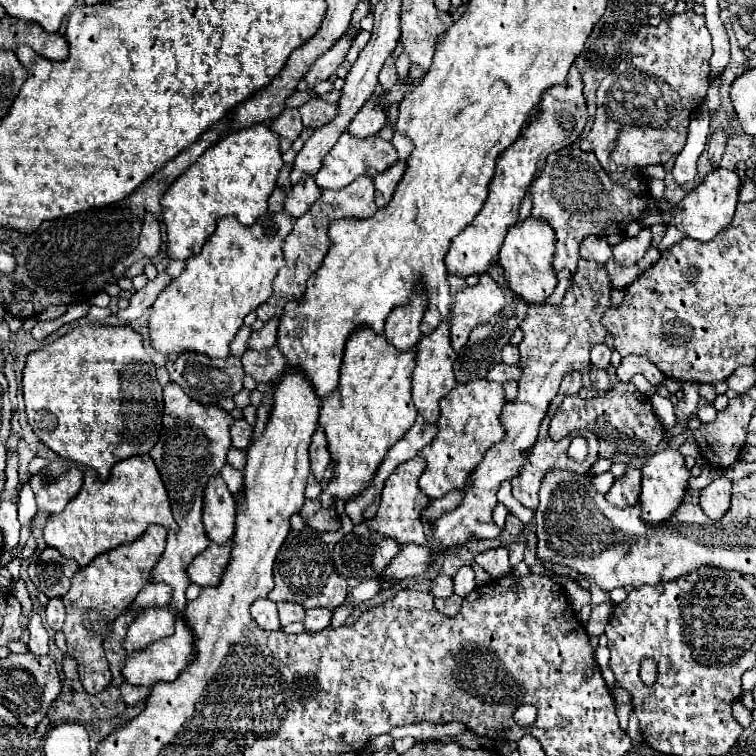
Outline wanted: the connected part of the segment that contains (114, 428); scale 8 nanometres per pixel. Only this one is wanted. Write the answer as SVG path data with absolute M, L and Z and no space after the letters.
M84 325L62 335L50 345L32 351L24 367L24 403L28 423L36 437L60 457L84 463L100 473L100 479L110 475L110 469L132 455L150 453L158 441L162 425L162 387L138 331L132 327Z

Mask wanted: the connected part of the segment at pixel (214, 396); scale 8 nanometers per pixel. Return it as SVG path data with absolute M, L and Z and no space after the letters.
M182 353L176 361L168 361L166 369L170 373L172 383L180 385L182 391L196 403L202 405L218 405L222 399L232 399L242 391L244 369L238 357L232 359L210 359L202 357L202 353Z

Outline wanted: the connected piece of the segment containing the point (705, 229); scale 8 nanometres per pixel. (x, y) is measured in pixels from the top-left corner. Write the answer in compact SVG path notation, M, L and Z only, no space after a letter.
M714 169L704 181L692 189L674 209L672 220L667 225L667 231L659 244L658 249L664 251L684 237L696 239L696 241L712 241L716 233L720 233L728 221L732 221L736 203L738 203L738 191L740 191L740 177L730 169Z

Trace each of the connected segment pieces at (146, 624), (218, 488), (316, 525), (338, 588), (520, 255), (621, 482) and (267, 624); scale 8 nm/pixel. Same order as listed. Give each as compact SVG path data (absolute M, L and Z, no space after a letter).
M152 607L140 613L140 617L128 627L126 639L124 639L124 649L126 653L132 653L136 649L144 649L146 645L168 637L174 633L174 623L176 615L168 607Z
M214 477L208 483L208 489L204 491L204 529L210 541L216 545L224 545L234 535L234 519L236 519L236 507L234 507L234 495L228 491L222 477Z
M306 499L300 515L316 531L338 531L340 529L340 517L338 517L336 509L322 507L322 503L318 499Z
M332 573L332 577L326 581L322 593L314 597L309 597L304 601L302 606L304 610L314 607L324 607L333 611L338 605L344 603L347 597L347 587L346 579L340 579L340 575Z
M528 217L522 225L514 225L506 233L498 263L504 269L504 279L512 289L512 293L518 295L528 305L544 303L556 287L556 275L552 273L552 265L550 265L552 253L554 253L552 227L542 225L542 221L532 221L532 217Z
M628 469L626 475L616 479L612 489L606 493L606 501L610 501L616 507L636 505L640 497L640 479L640 469Z
M268 599L254 601L254 605L252 605L252 619L256 621L256 625L260 625L260 629L266 629L266 631L278 631L280 629L276 603L272 603Z

